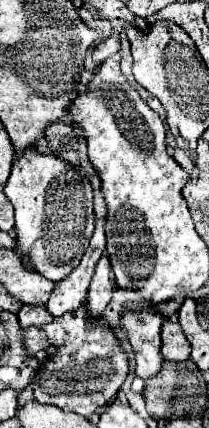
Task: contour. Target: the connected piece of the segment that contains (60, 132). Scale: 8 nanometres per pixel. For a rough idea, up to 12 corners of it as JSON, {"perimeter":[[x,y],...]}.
{"perimeter":[[64,120],[46,128],[48,150],[78,150],[74,128]]}

